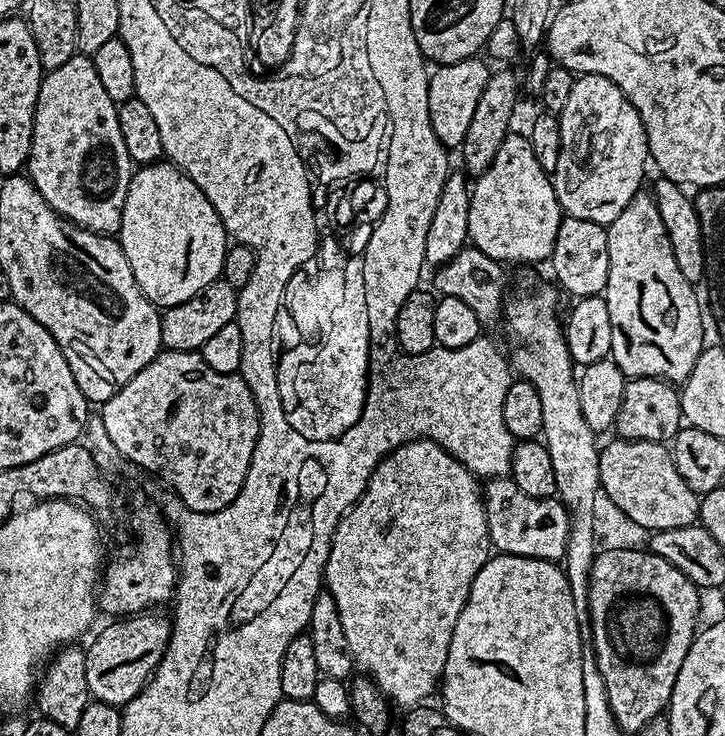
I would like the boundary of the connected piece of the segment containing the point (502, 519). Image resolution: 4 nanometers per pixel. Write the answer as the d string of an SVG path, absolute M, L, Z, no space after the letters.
M492 478L483 485L486 526L491 547L506 556L563 561L568 541L568 509L559 498L534 498L518 490L511 478Z

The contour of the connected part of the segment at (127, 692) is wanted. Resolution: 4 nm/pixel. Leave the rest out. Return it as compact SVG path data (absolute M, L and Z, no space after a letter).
M133 614L123 618L113 619L84 648L86 658L86 686L92 700L101 700L107 704L123 706L130 703L148 685L149 678L156 672L156 667L162 662L166 654L168 639L172 633L172 625L166 619L156 614Z

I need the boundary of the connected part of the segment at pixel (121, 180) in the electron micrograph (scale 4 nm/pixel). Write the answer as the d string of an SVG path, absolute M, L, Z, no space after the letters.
M87 55L72 56L70 62L51 69L40 81L26 175L55 212L91 232L119 233L122 210L132 181L134 165L130 154L126 154L122 130L118 130L117 107L110 94L106 94L98 78L98 70L94 70L94 62Z

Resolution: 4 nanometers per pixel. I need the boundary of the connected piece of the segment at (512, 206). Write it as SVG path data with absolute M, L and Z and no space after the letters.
M510 134L502 142L498 154L494 154L494 162L490 162L490 166L481 174L475 177L474 183L471 185L472 197L470 198L470 218L468 219L468 239L471 247L482 250L482 254L486 254L491 260L499 260L512 264L536 264L539 260L547 261L551 257L554 250L554 238L558 238L558 226L562 219L562 209L558 198L554 194L554 186L552 185L552 177L546 170L542 170L542 166L538 166L538 157L534 155L534 146L528 140L527 135Z

